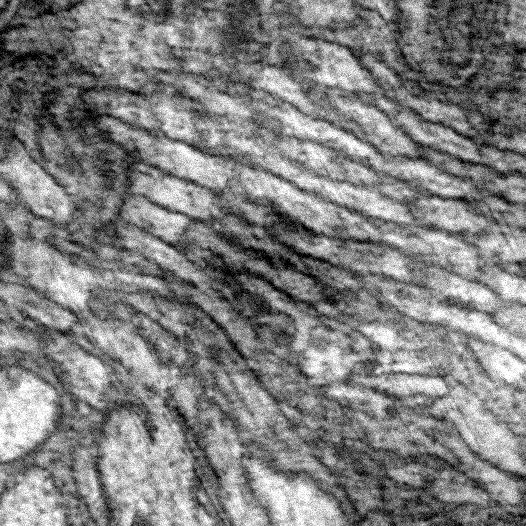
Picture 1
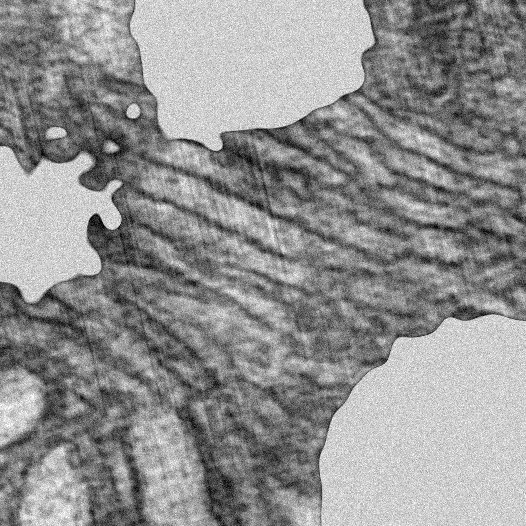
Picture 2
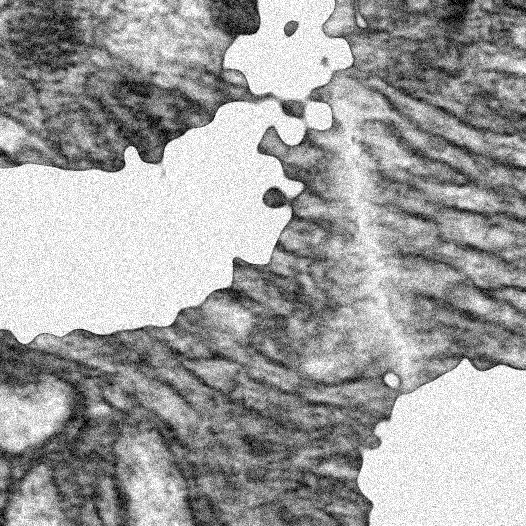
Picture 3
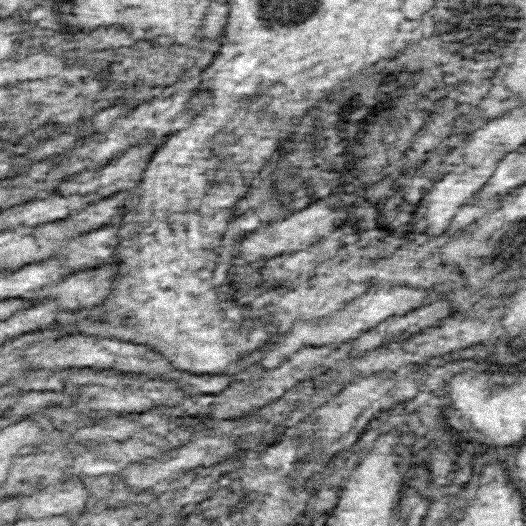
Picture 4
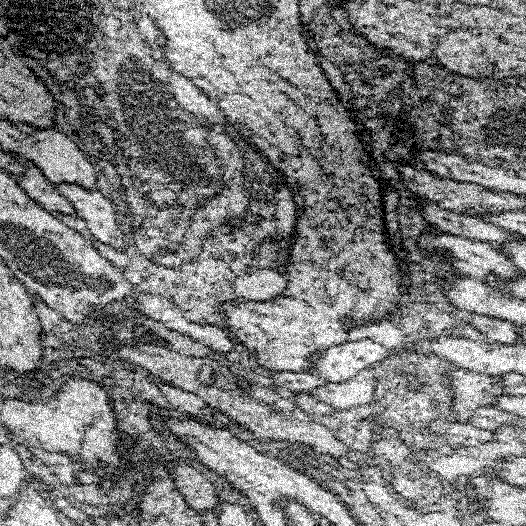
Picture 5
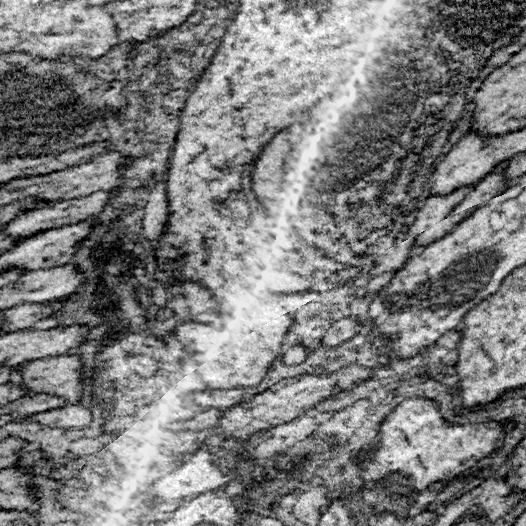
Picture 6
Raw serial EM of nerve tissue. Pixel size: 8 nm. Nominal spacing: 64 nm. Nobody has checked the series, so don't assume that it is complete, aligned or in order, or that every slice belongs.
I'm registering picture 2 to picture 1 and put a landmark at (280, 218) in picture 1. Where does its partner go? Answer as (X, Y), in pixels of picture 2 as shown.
(254, 246)

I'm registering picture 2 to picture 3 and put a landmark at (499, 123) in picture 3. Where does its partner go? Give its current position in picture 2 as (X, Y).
(481, 141)

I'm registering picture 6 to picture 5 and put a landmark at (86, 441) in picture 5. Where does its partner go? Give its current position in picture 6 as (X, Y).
(419, 460)

